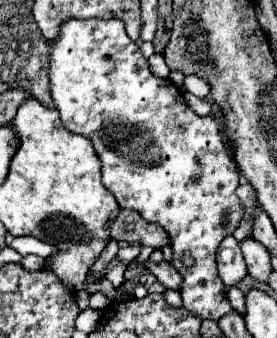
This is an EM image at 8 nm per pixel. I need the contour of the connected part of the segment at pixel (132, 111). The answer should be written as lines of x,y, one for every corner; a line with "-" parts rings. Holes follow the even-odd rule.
117,18
65,20
61,24
59,36
49,42
47,74
51,84
51,98
63,126
69,132
83,134
93,142
95,154
101,160
101,180
105,188
113,192
121,208
137,210
145,220
163,226
169,234
173,248
171,264
183,276
183,306
193,316
211,320
219,320
223,314
231,312
231,306
225,298
225,284
217,276
215,252
221,238
233,234
241,218
241,204
235,196
235,188
239,186
239,174
233,156
229,154
227,140
221,134
221,128
213,120
213,116
197,116
185,104
185,98
175,84
151,74
147,58
143,58
139,46
127,36
123,20
-
109,124
113,124
115,128
119,128
117,124
127,126
117,130
117,138
105,144
103,134
107,134
-
185,254
195,260
193,266
185,266
181,262
181,256

